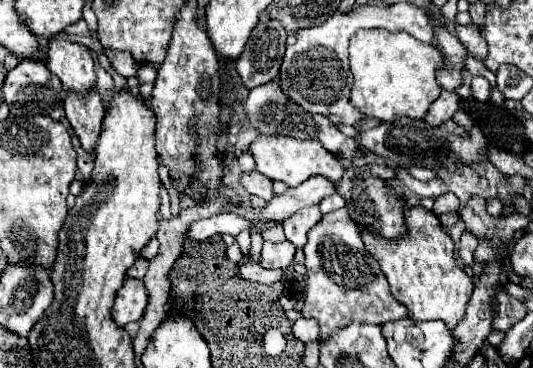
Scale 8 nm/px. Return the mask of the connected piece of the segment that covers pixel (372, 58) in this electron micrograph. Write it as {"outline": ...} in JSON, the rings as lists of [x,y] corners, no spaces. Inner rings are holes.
{"outline":[[[358,31],[350,39],[348,57],[354,75],[350,103],[360,113],[382,123],[394,123],[400,117],[422,119],[442,93],[436,83],[436,71],[442,67],[440,51],[404,31]]]}

